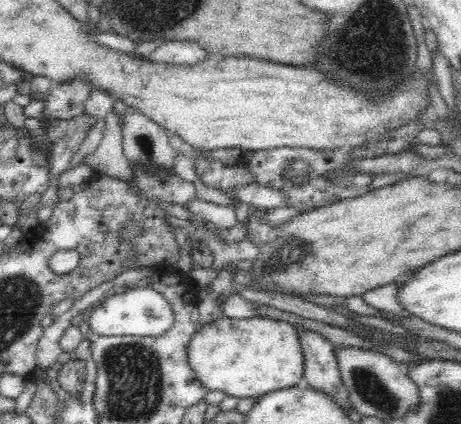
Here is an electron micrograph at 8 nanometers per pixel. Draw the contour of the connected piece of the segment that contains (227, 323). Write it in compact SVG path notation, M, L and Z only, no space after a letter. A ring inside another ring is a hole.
M226 316L221 319L199 323L189 345L187 345L187 363L196 379L207 390L222 391L229 397L258 398L276 389L290 388L301 385L304 372L304 357L301 344L297 342L297 332L293 324L286 321L275 321L259 317L234 319Z

